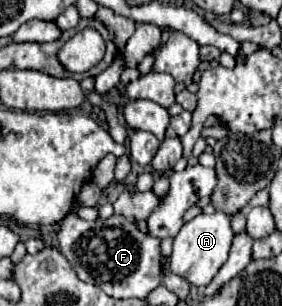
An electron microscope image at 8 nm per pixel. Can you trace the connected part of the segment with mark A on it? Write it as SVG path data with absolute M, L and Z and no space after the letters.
M215 211L211 215L199 213L191 221L187 221L179 235L173 239L173 253L171 253L171 273L187 279L191 285L197 285L203 289L219 271L219 267L227 261L227 253L233 241L231 221L221 211Z

